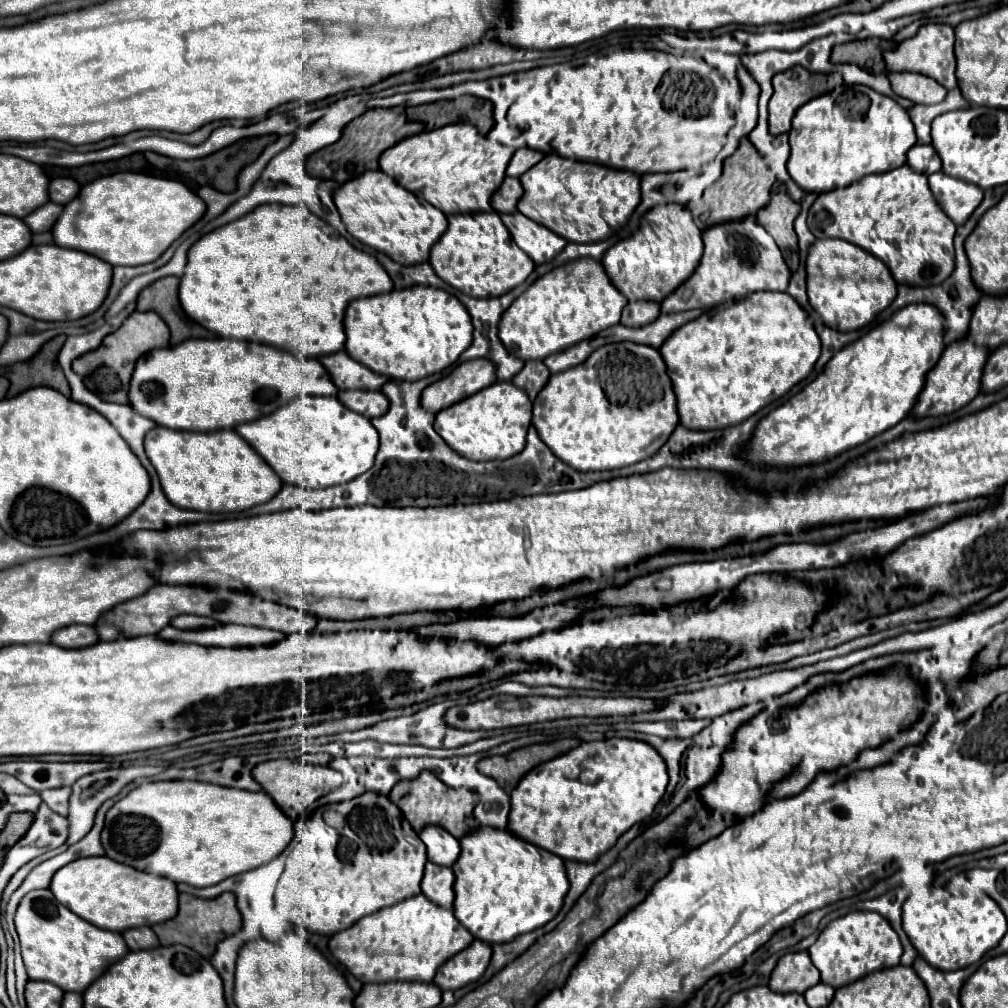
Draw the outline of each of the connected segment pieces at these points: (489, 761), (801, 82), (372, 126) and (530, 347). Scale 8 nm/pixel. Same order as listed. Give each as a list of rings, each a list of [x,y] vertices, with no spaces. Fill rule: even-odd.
[[[562,738],[546,744],[532,744],[526,748],[512,750],[510,754],[504,756],[488,756],[482,758],[478,768],[486,776],[492,776],[498,780],[498,784],[510,792],[512,788],[518,786],[524,774],[528,774],[532,768],[536,768],[542,762],[548,762],[560,754],[566,754],[568,750],[576,748],[580,740],[576,738]]]
[[[792,66],[772,78],[774,94],[768,102],[768,128],[772,134],[790,132],[790,120],[794,112],[812,96],[830,92],[842,84],[838,72],[814,74],[802,66]]]
[[[376,108],[376,110],[368,110],[362,116],[354,118],[350,124],[344,126],[342,136],[338,142],[314,152],[308,160],[306,160],[306,170],[314,176],[314,178],[326,178],[326,180],[336,180],[338,184],[344,184],[356,176],[360,176],[366,170],[378,170],[378,156],[394,146],[396,142],[420,134],[424,130],[424,124],[420,122],[408,122],[404,112],[400,108],[390,108],[390,118],[386,120],[386,108]]]
[[[578,258],[578,260],[572,260],[564,266],[554,268],[552,272],[544,274],[524,294],[520,294],[512,302],[512,306],[508,308],[508,312],[504,312],[504,316],[500,320],[500,340],[512,356],[516,356],[524,362],[526,360],[544,360],[552,352],[570,348],[572,344],[578,344],[580,340],[586,340],[586,338],[594,336],[596,332],[600,332],[612,324],[618,324],[626,302],[628,300],[610,282],[610,278],[606,276],[606,270],[600,262],[596,262],[594,258]]]

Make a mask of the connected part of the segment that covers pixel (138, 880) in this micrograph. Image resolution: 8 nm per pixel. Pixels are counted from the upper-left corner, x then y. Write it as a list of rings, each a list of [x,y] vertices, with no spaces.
[[[106,856],[78,858],[76,862],[60,868],[50,884],[56,900],[66,904],[80,918],[94,922],[100,928],[124,932],[128,928],[152,926],[170,920],[178,912],[176,884],[162,876],[150,876]]]

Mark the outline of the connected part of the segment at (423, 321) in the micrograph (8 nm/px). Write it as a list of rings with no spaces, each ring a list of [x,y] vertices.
[[[410,286],[358,298],[344,316],[344,350],[366,368],[394,380],[420,380],[454,364],[472,344],[468,310],[452,294],[432,286]]]

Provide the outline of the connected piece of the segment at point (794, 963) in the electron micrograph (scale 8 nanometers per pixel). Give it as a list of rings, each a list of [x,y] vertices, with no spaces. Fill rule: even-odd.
[[[808,952],[786,954],[778,960],[770,976],[770,990],[774,992],[806,992],[810,986],[820,982],[820,974],[814,968]]]

